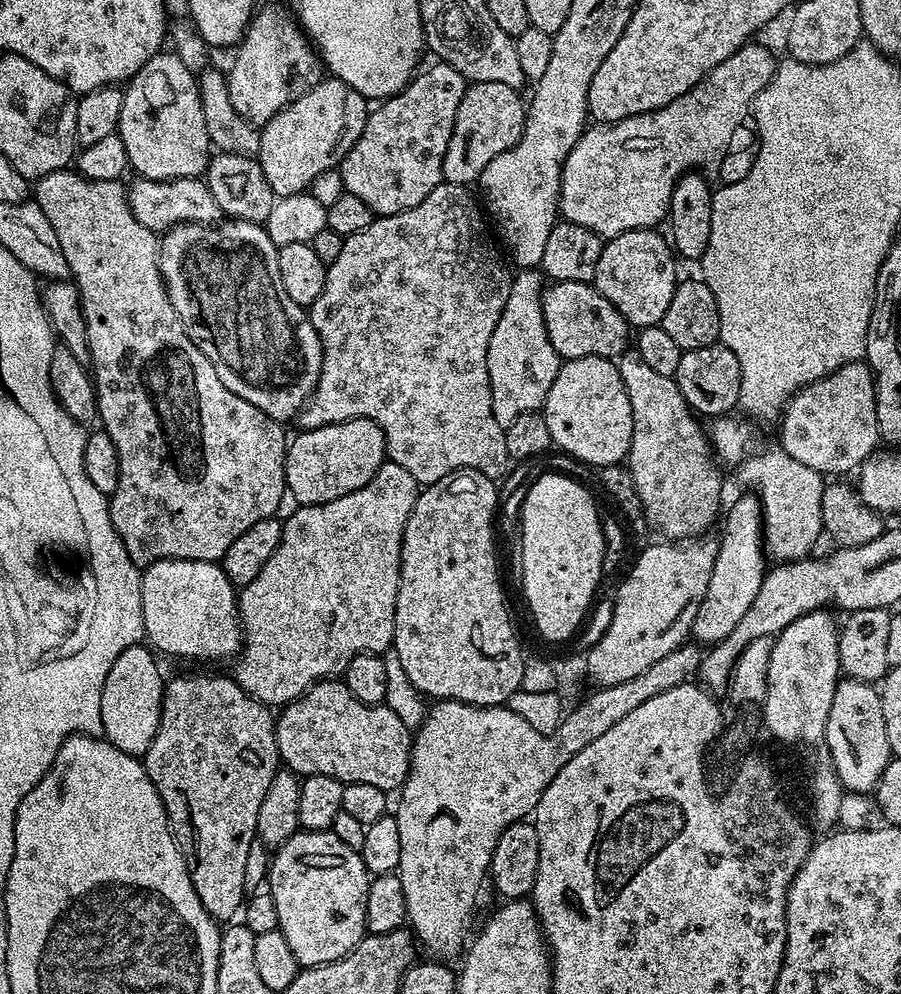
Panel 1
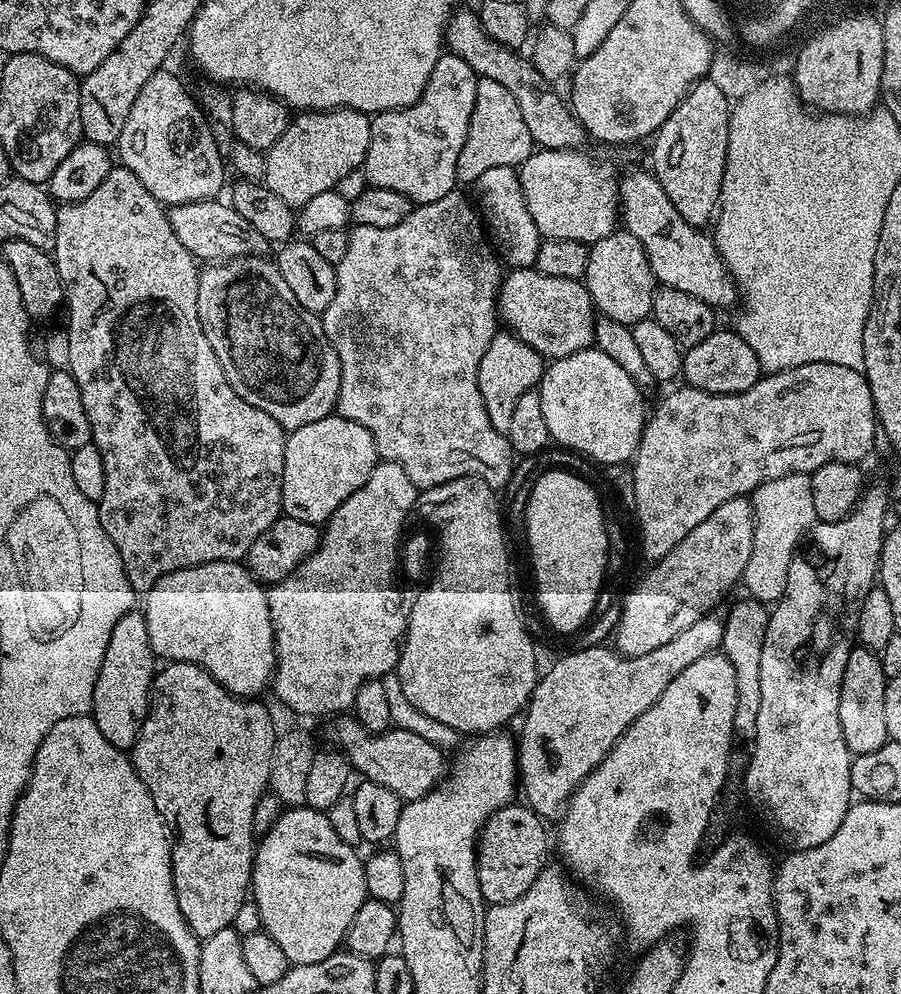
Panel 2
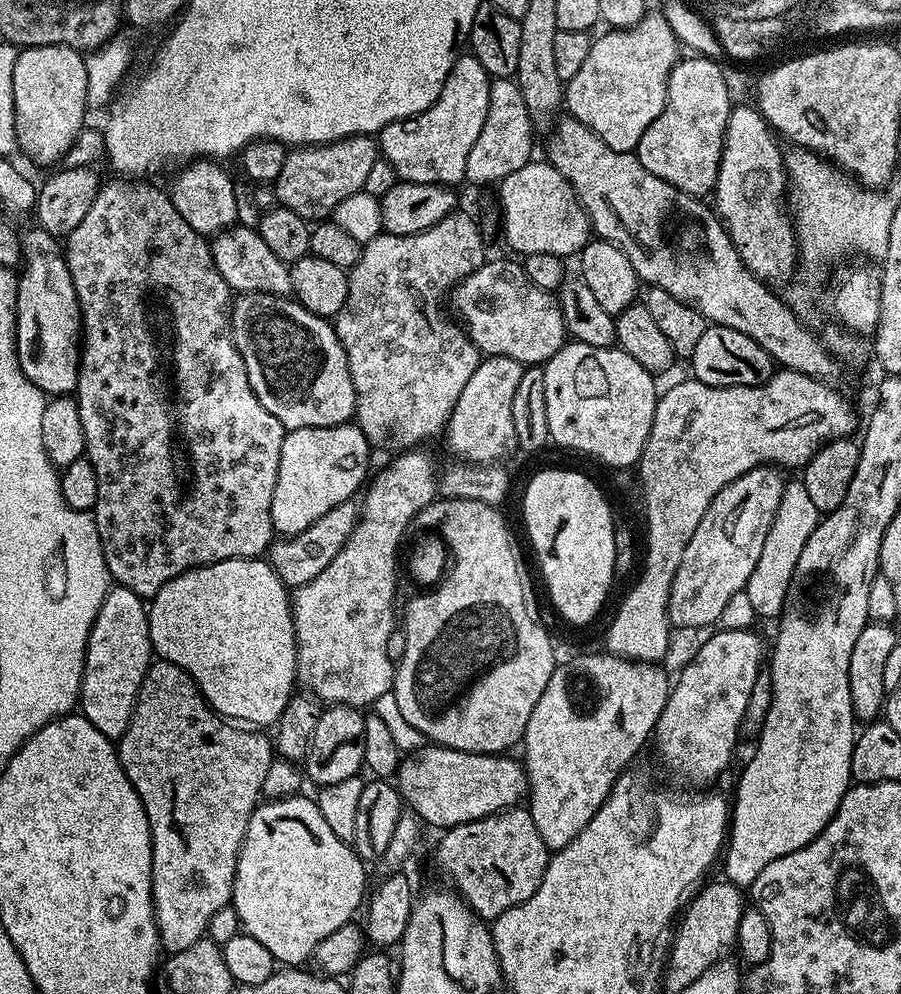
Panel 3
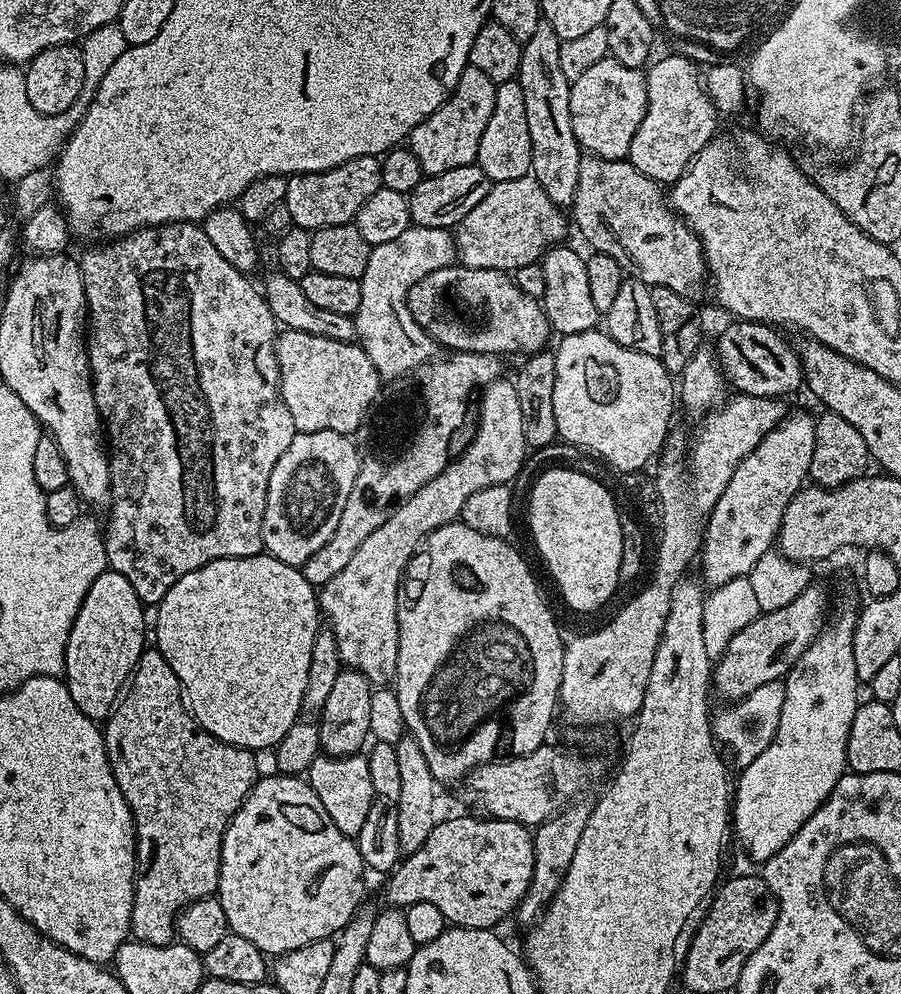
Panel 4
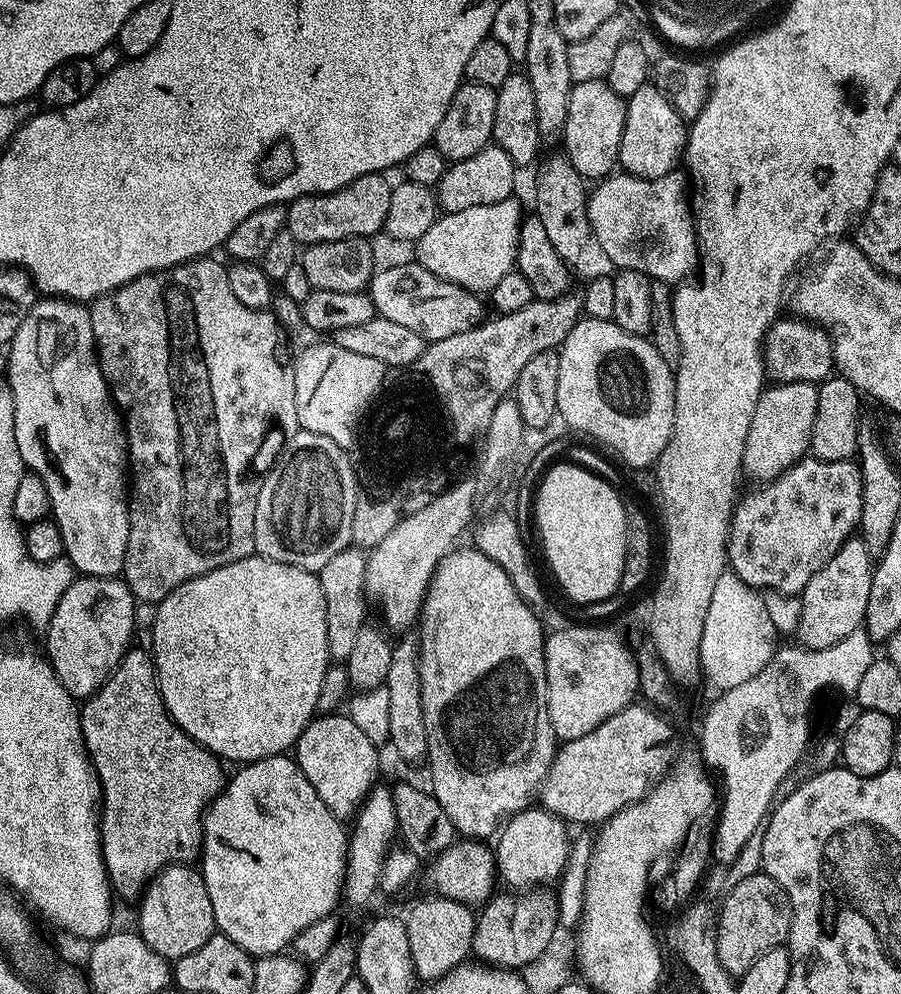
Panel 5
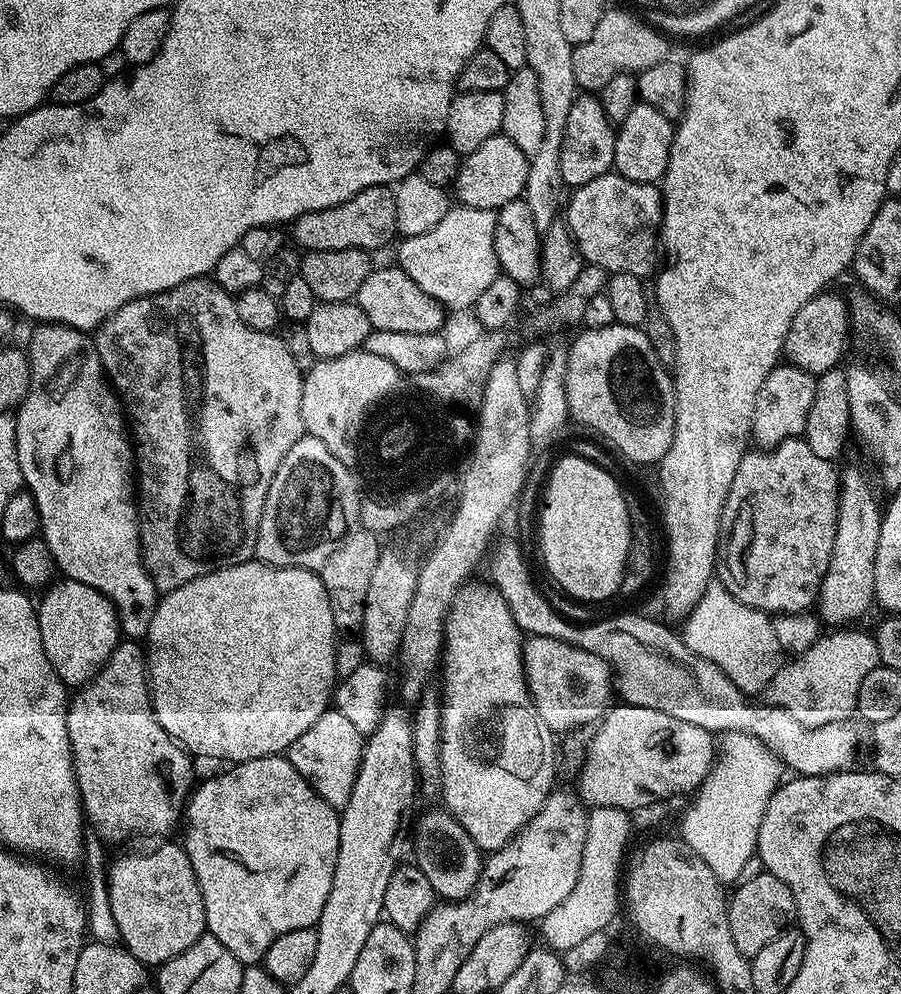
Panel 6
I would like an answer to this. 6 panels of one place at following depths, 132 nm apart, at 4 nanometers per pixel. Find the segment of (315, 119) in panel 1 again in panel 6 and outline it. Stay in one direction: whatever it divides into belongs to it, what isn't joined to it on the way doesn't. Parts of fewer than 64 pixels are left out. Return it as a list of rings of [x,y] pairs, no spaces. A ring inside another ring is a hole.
[[[387,184],[370,186],[354,198],[326,210],[314,210],[310,214],[299,216],[290,225],[292,236],[296,239],[295,247],[304,252],[325,252],[326,250],[350,250],[362,248],[373,250],[388,244],[392,236],[397,235],[396,193]]]

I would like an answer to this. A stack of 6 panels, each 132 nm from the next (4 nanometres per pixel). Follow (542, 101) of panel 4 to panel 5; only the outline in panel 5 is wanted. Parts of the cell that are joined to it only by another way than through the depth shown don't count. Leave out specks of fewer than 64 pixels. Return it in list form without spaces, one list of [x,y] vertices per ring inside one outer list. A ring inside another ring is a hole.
[[[557,154],[539,161],[540,169],[536,172],[536,208],[535,216],[542,222],[546,235],[558,250],[561,258],[575,262],[584,252],[584,247],[593,239],[592,223],[588,217],[589,189],[584,177],[574,170],[567,156]]]

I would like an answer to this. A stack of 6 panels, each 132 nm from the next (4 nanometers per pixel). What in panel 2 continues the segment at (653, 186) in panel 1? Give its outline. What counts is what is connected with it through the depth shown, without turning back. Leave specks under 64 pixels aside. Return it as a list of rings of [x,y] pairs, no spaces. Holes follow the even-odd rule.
[[[540,148],[533,151],[532,156],[520,165],[518,175],[530,218],[534,218],[534,226],[538,226],[543,239],[570,238],[570,242],[582,242],[591,246],[617,231],[620,216],[618,172],[606,161],[595,160],[580,148]]]

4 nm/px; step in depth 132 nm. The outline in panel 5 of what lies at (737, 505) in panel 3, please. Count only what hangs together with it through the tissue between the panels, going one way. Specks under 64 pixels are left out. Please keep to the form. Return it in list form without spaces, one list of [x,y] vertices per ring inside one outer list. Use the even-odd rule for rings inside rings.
[[[792,382],[765,387],[758,398],[754,418],[750,422],[750,434],[746,434],[744,451],[745,477],[753,476],[761,482],[773,482],[784,472],[789,472],[800,460],[809,455],[812,447],[814,418],[818,414],[817,385]]]

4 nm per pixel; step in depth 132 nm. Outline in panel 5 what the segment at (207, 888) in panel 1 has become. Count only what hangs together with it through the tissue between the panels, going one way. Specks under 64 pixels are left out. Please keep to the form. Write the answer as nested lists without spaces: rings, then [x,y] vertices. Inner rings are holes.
[[[129,647],[127,654],[120,660],[120,664],[108,681],[102,685],[93,696],[89,696],[83,701],[80,708],[80,725],[82,726],[82,738],[88,751],[88,756],[92,760],[92,765],[96,771],[96,776],[100,780],[100,798],[102,807],[100,810],[100,845],[104,855],[104,865],[108,871],[108,882],[112,886],[112,891],[117,897],[124,900],[139,901],[145,889],[165,868],[173,865],[188,866],[193,863],[192,859],[199,857],[202,852],[204,842],[204,814],[213,800],[224,790],[226,783],[225,765],[220,757],[216,756],[209,748],[204,748],[197,740],[190,738],[185,732],[172,721],[172,715],[166,710],[164,699],[160,693],[160,683],[156,680],[156,661],[152,658],[152,653],[147,647]]]

